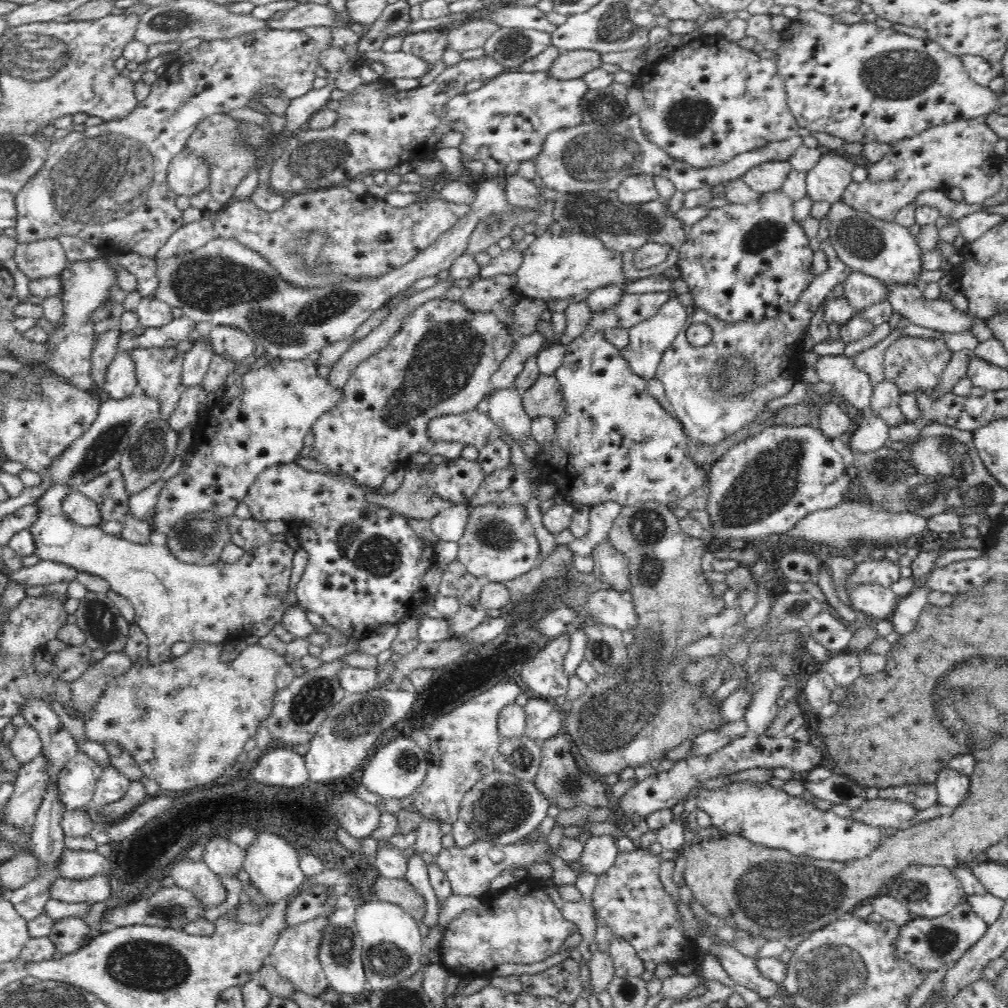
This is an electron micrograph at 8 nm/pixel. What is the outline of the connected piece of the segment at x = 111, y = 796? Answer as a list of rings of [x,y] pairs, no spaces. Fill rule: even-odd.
[[[110,765],[103,768],[92,802],[102,806],[120,801],[129,790],[130,784],[131,781],[124,774],[121,774],[116,767]]]

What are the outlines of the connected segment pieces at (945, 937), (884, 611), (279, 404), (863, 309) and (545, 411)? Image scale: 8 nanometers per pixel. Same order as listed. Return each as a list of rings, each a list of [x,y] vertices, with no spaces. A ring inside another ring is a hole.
[[[958,903],[948,914],[938,918],[915,917],[906,922],[906,926],[900,926],[900,934],[894,946],[894,955],[902,961],[918,968],[928,974],[929,972],[942,972],[960,960],[962,955],[976,944],[986,934],[987,924],[983,918],[972,911],[970,904]]]
[[[860,584],[854,588],[846,587],[854,611],[865,613],[872,620],[887,620],[898,604],[900,597],[891,588],[879,584]]]
[[[309,357],[303,358],[302,360],[290,360],[290,359],[280,359],[274,358],[272,362],[267,363],[266,366],[258,369],[250,369],[243,376],[239,377],[237,382],[224,393],[222,393],[221,398],[217,398],[216,403],[212,403],[200,413],[199,424],[193,428],[193,440],[189,450],[192,451],[190,454],[190,462],[188,466],[182,466],[179,473],[172,477],[170,480],[166,481],[166,486],[162,488],[160,492],[160,498],[158,498],[157,510],[155,511],[155,516],[152,518],[150,525],[152,525],[152,532],[161,532],[165,535],[167,532],[172,530],[172,526],[176,522],[180,522],[182,518],[186,518],[188,514],[196,514],[202,512],[211,512],[212,514],[218,514],[219,518],[227,520],[229,522],[230,518],[234,517],[234,513],[237,509],[238,504],[243,502],[243,498],[249,493],[250,485],[254,484],[257,476],[269,466],[277,465],[278,463],[289,463],[296,460],[296,456],[300,454],[300,451],[304,447],[304,438],[306,434],[312,430],[313,424],[328,410],[332,410],[343,397],[343,390],[336,390],[330,383],[328,383],[328,378],[321,378],[317,374],[318,365],[312,362]]]
[[[853,271],[844,284],[844,296],[855,309],[856,315],[866,313],[869,308],[886,302],[887,286],[866,274]]]
[[[544,375],[528,390],[521,391],[523,409],[531,419],[550,416],[559,421],[566,412],[560,383],[554,375]]]

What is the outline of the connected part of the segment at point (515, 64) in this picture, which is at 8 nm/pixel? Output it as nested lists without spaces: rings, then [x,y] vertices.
[[[501,27],[498,32],[490,34],[483,50],[485,56],[500,62],[506,70],[518,71],[523,62],[539,56],[550,46],[551,34],[547,32]]]

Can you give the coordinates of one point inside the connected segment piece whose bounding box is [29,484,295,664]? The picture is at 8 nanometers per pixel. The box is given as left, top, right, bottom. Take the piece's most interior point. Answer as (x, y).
(174, 601)

